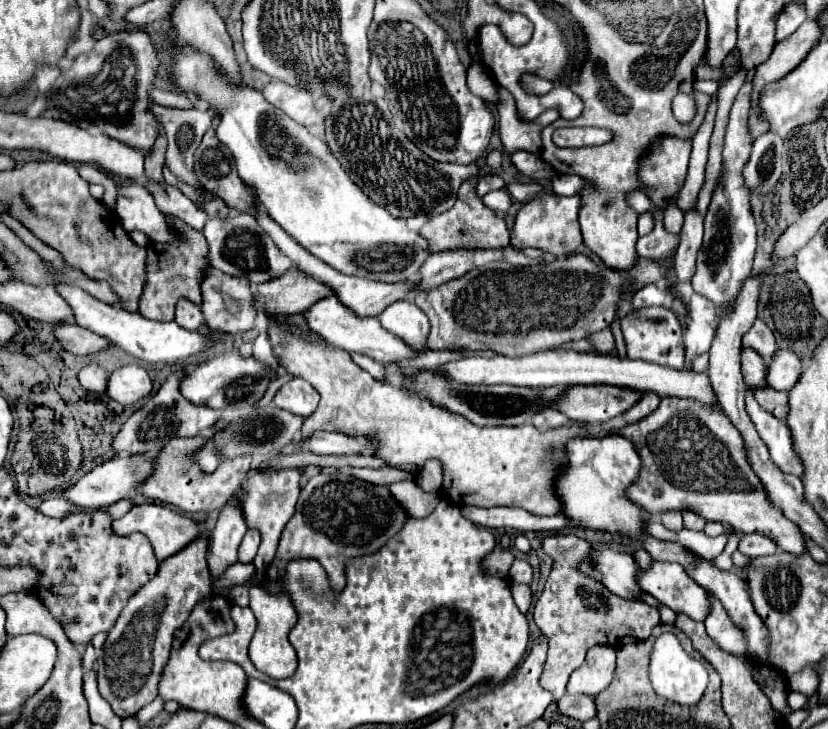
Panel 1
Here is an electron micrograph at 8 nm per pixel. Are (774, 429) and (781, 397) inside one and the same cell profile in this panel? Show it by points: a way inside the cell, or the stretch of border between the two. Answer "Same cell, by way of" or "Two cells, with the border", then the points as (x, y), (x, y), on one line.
Two cells, with the border (751, 392), (756, 402), (764, 410), (767, 410), (781, 421), (785, 421)

